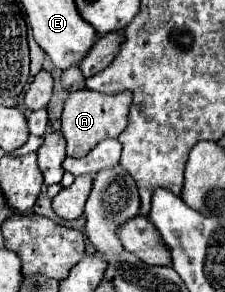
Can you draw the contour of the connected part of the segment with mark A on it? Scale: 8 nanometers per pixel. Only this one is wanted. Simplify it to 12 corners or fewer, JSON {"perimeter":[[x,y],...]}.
{"perimeter":[[131,93],[69,95],[61,135],[85,157],[127,127]]}

